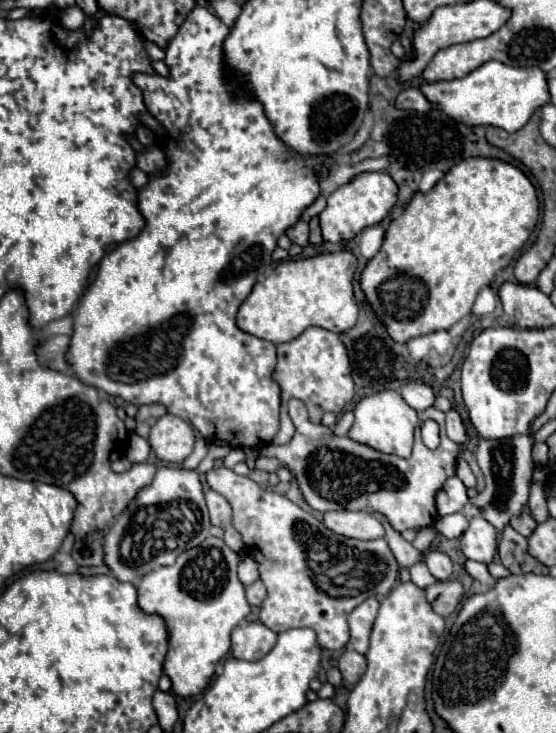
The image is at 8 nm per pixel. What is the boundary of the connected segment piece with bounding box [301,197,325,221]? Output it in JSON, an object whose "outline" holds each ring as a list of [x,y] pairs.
{"outline":[[[317,197],[317,199],[301,213],[301,219],[303,219],[303,221],[309,221],[311,217],[319,215],[319,213],[323,211],[323,207],[325,207],[325,197]]]}

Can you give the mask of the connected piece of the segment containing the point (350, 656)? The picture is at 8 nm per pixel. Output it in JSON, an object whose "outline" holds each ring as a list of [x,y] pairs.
{"outline":[[[347,649],[339,657],[339,671],[347,683],[357,683],[361,679],[361,675],[365,673],[365,669],[367,669],[365,657],[353,649]]]}

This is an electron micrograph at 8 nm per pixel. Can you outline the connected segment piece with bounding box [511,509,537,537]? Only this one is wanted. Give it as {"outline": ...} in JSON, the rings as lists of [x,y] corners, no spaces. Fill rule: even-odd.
{"outline":[[[525,509],[519,519],[513,519],[513,521],[511,521],[511,527],[513,527],[515,531],[519,531],[523,537],[529,537],[529,535],[535,531],[537,523],[535,523],[535,519],[529,515],[529,509]]]}

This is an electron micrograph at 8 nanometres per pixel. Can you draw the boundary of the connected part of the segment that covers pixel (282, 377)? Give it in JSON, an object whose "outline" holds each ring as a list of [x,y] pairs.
{"outline":[[[309,327],[297,339],[277,345],[277,383],[281,387],[281,427],[271,439],[271,445],[285,445],[291,441],[295,427],[287,415],[287,401],[291,397],[301,399],[309,411],[309,419],[319,423],[325,411],[341,415],[345,405],[355,395],[355,383],[351,377],[349,353],[345,343],[323,327]]]}

